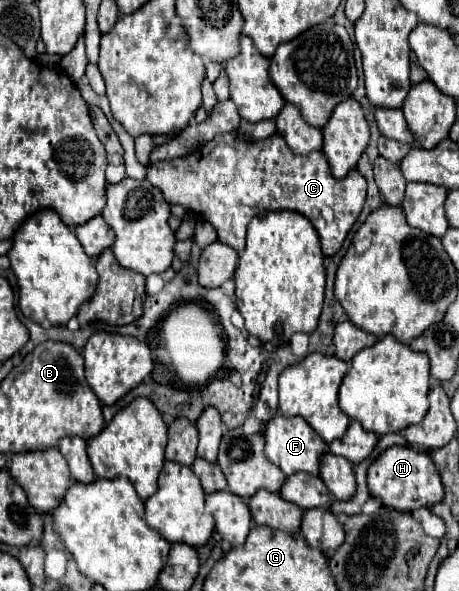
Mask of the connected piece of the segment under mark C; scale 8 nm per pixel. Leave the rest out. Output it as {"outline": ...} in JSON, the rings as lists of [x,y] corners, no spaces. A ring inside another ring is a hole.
{"outline":[[[236,132],[218,134],[196,154],[150,164],[148,180],[162,190],[168,204],[180,204],[208,220],[216,228],[218,240],[232,246],[236,252],[244,250],[246,228],[254,216],[292,210],[314,224],[322,240],[324,256],[334,256],[356,224],[366,200],[366,180],[358,170],[336,180],[322,152],[298,156],[278,134],[258,142],[244,140]],[[324,208],[332,210],[332,218],[324,218]]]}

